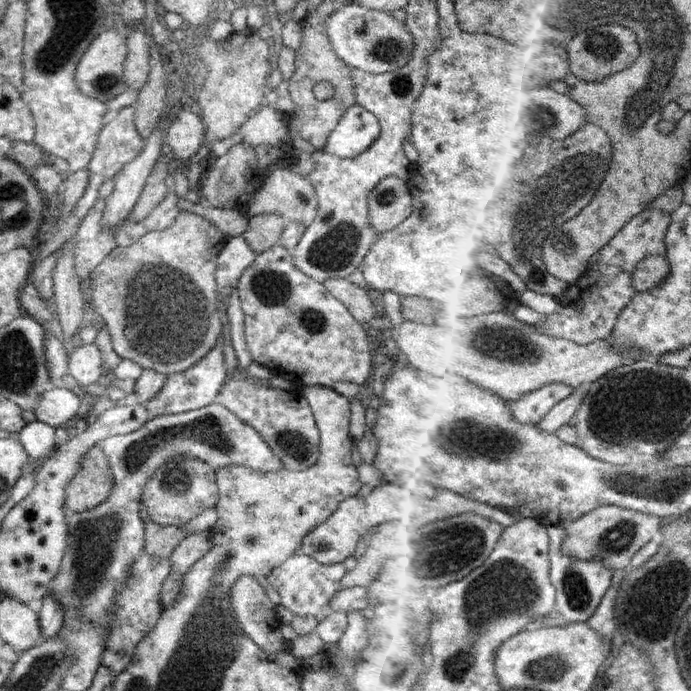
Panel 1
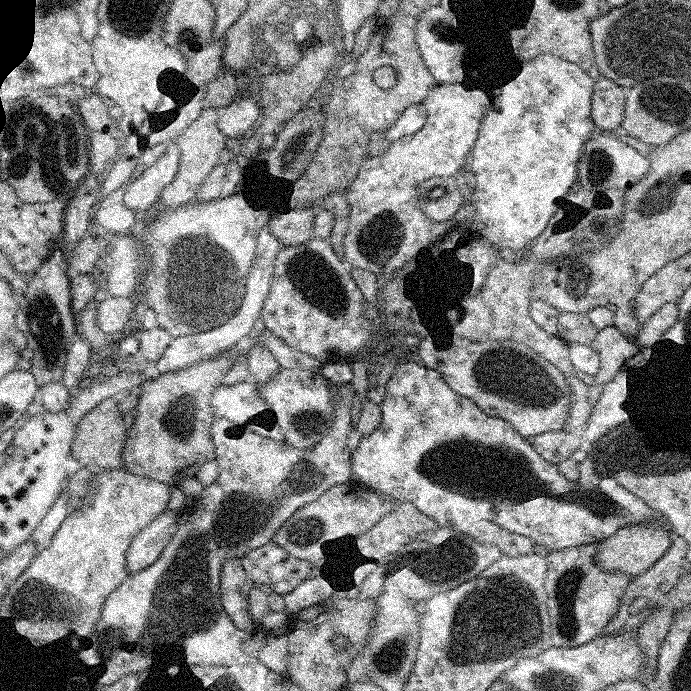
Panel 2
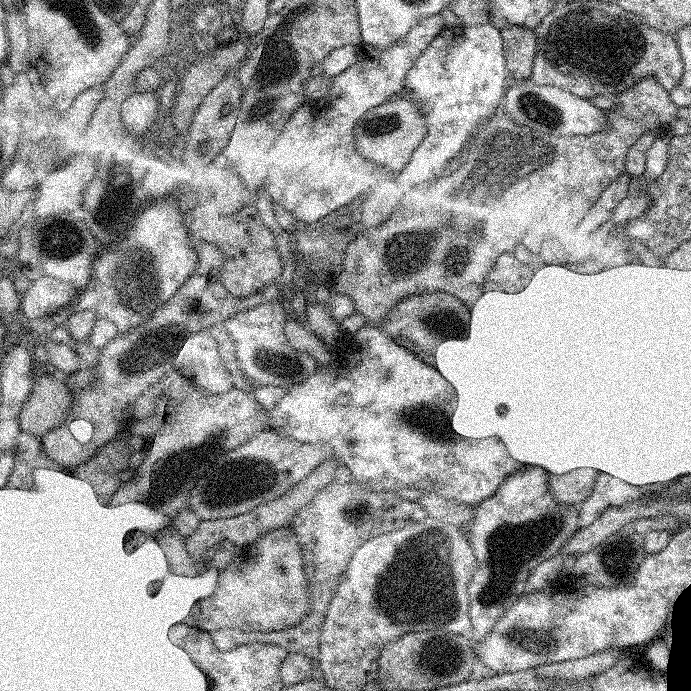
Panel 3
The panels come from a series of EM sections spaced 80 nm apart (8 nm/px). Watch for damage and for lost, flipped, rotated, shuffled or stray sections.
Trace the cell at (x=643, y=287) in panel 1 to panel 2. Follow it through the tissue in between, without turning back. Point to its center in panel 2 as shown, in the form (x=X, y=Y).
(x=664, y=319)

